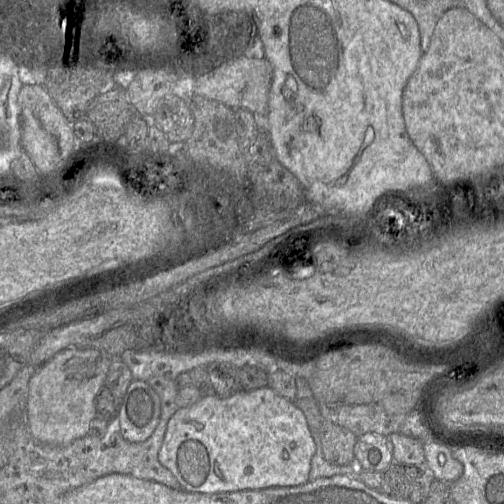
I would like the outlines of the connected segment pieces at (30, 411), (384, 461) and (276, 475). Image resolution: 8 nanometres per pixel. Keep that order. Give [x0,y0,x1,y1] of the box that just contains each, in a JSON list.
[[26,348,119,445],[354,432,393,472],[158,386,316,494]]

